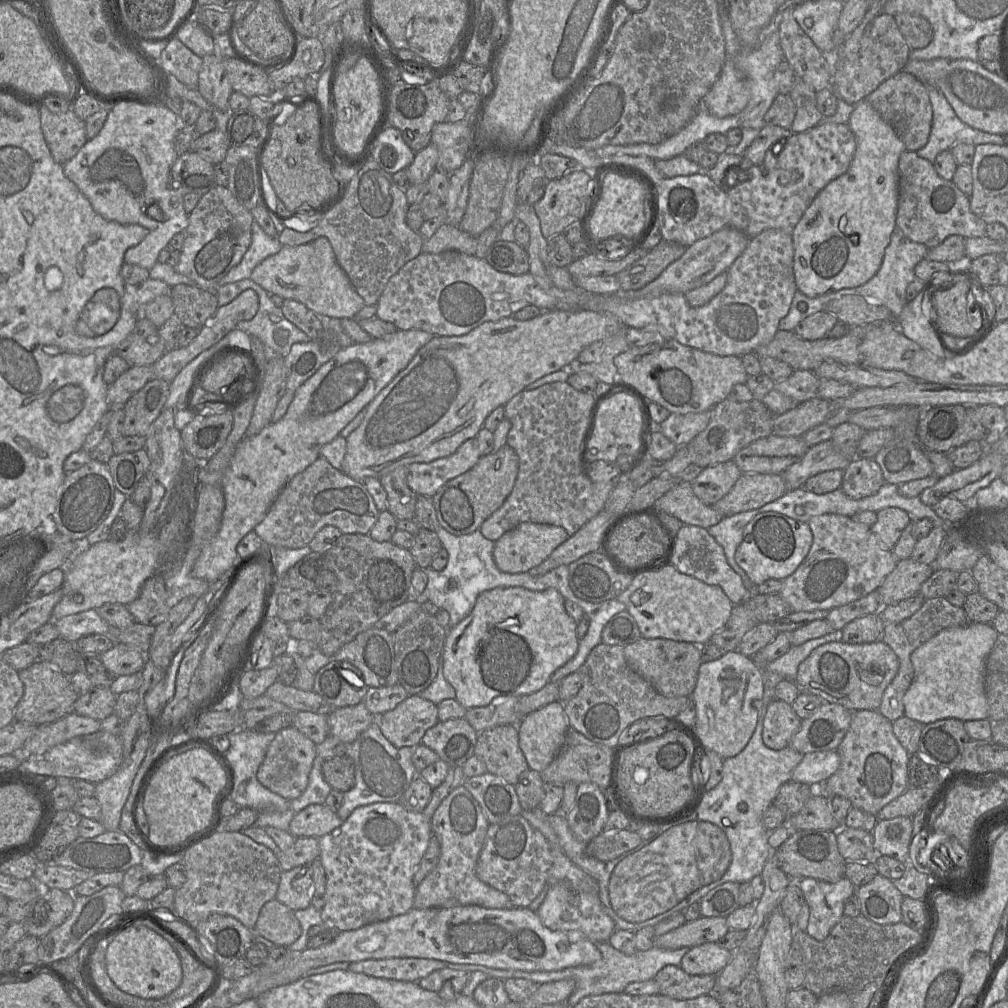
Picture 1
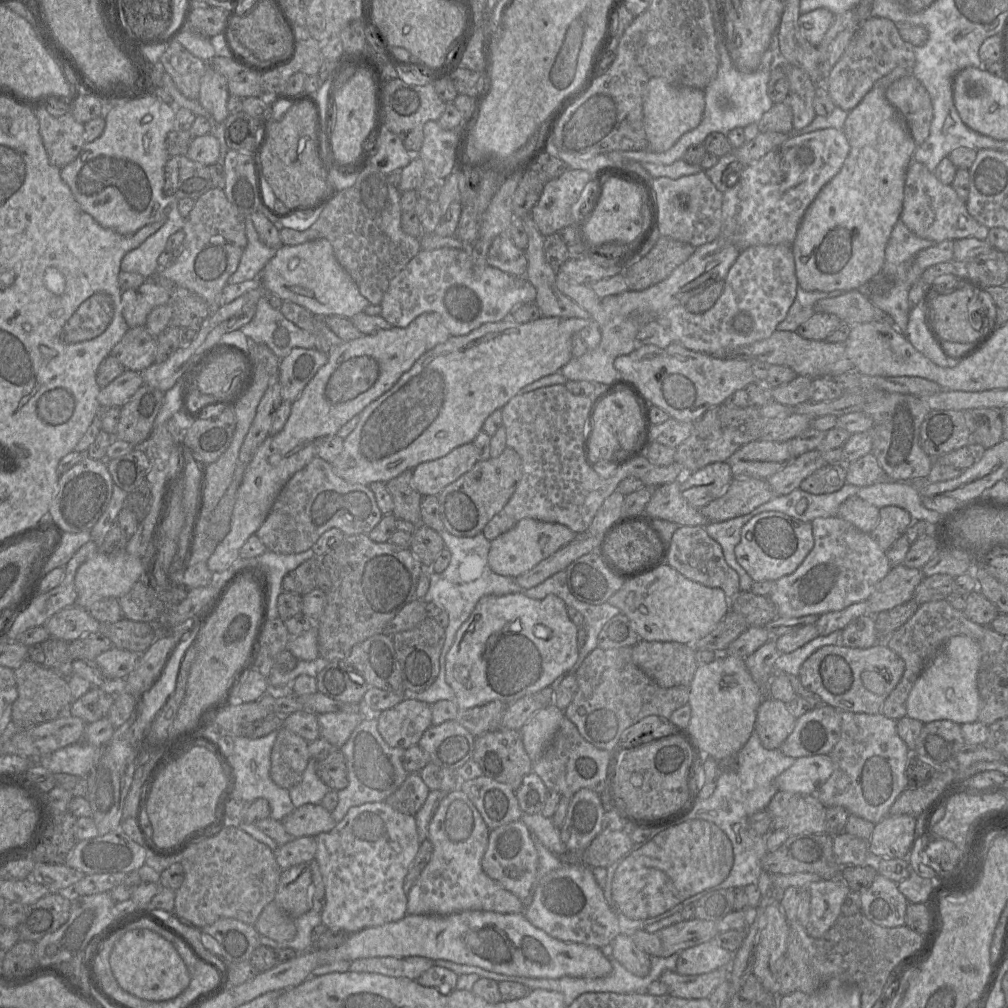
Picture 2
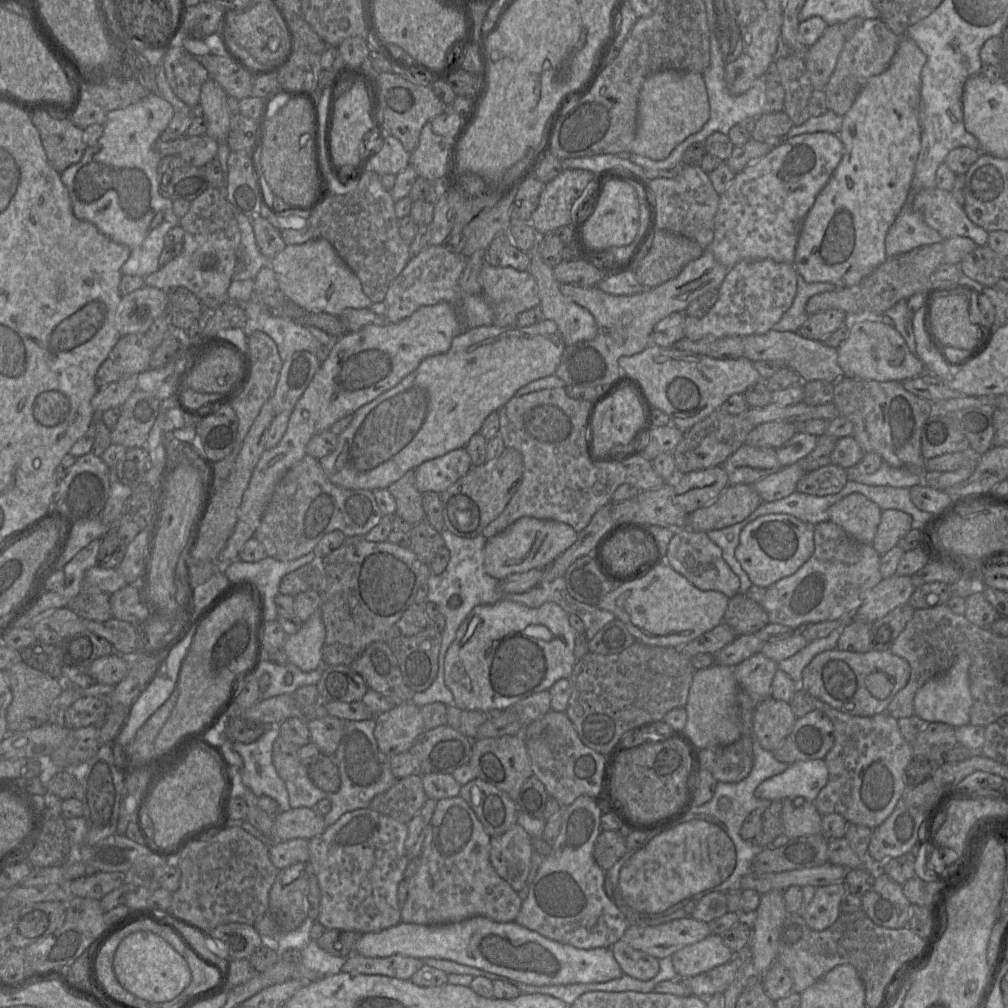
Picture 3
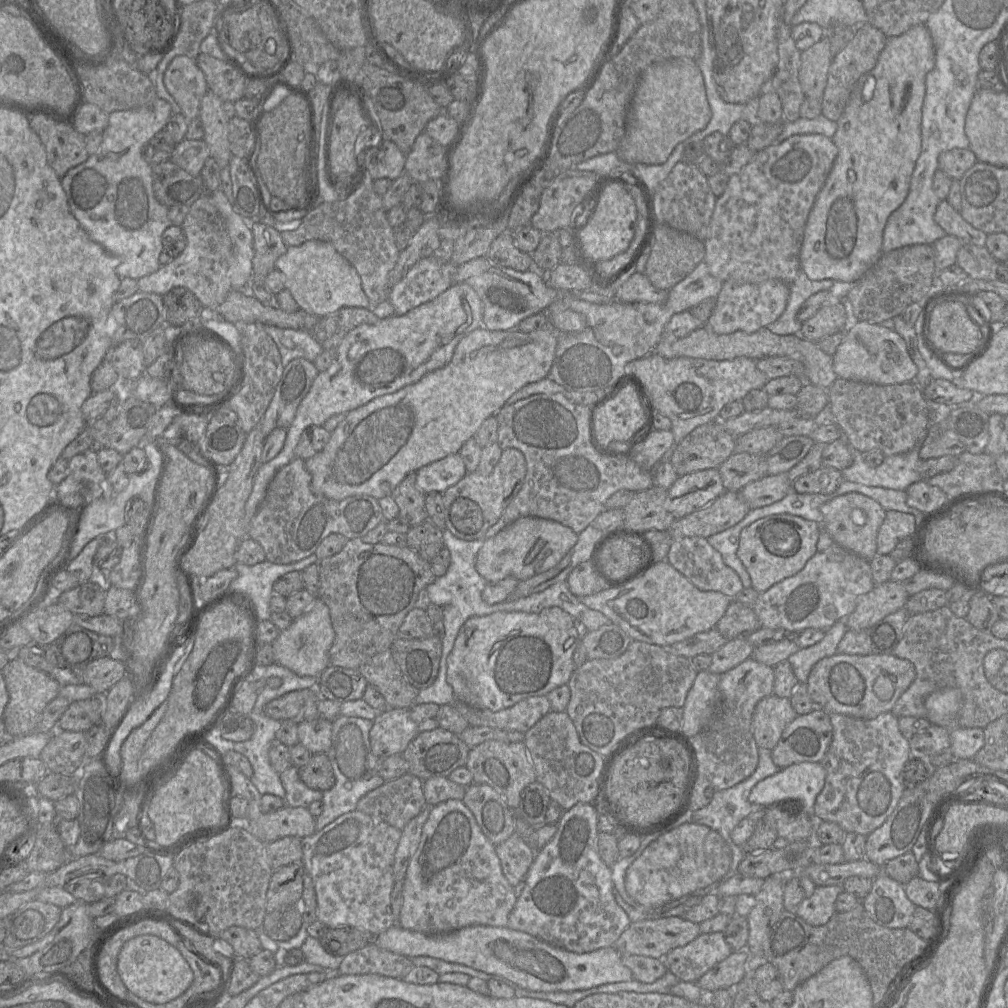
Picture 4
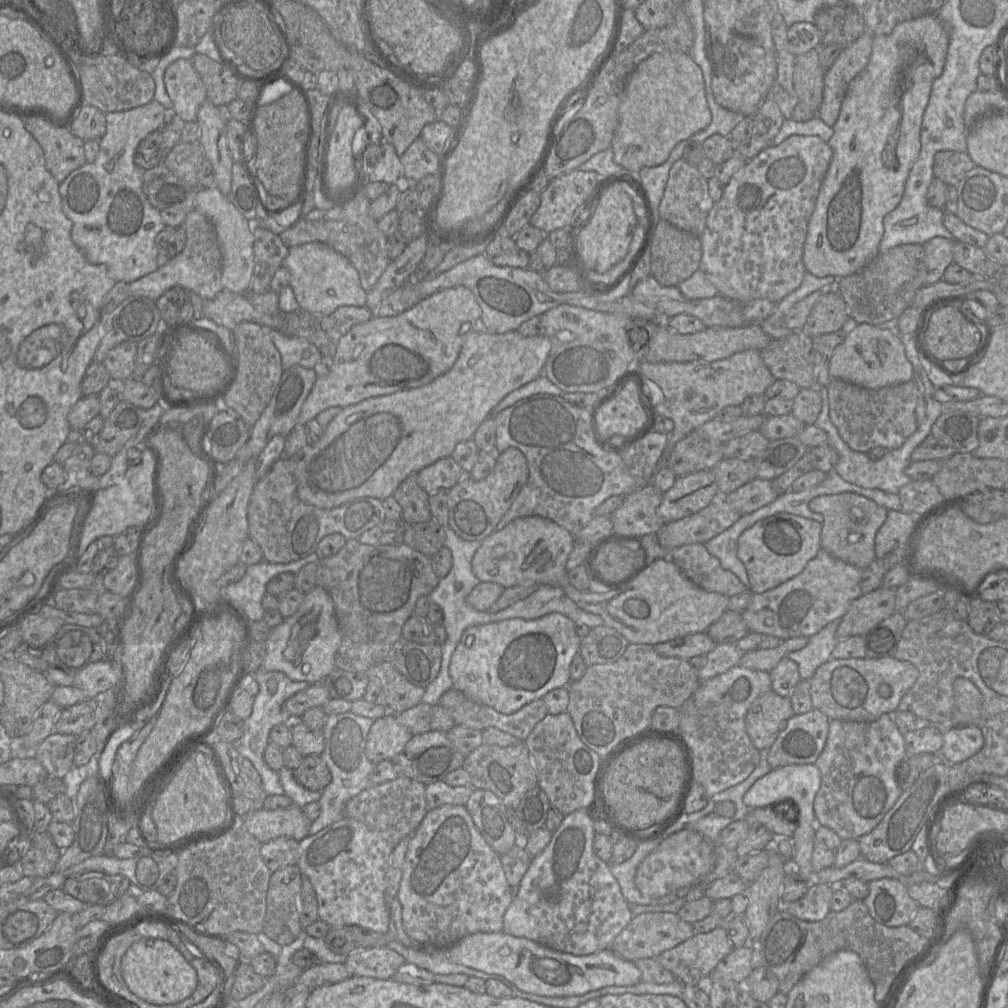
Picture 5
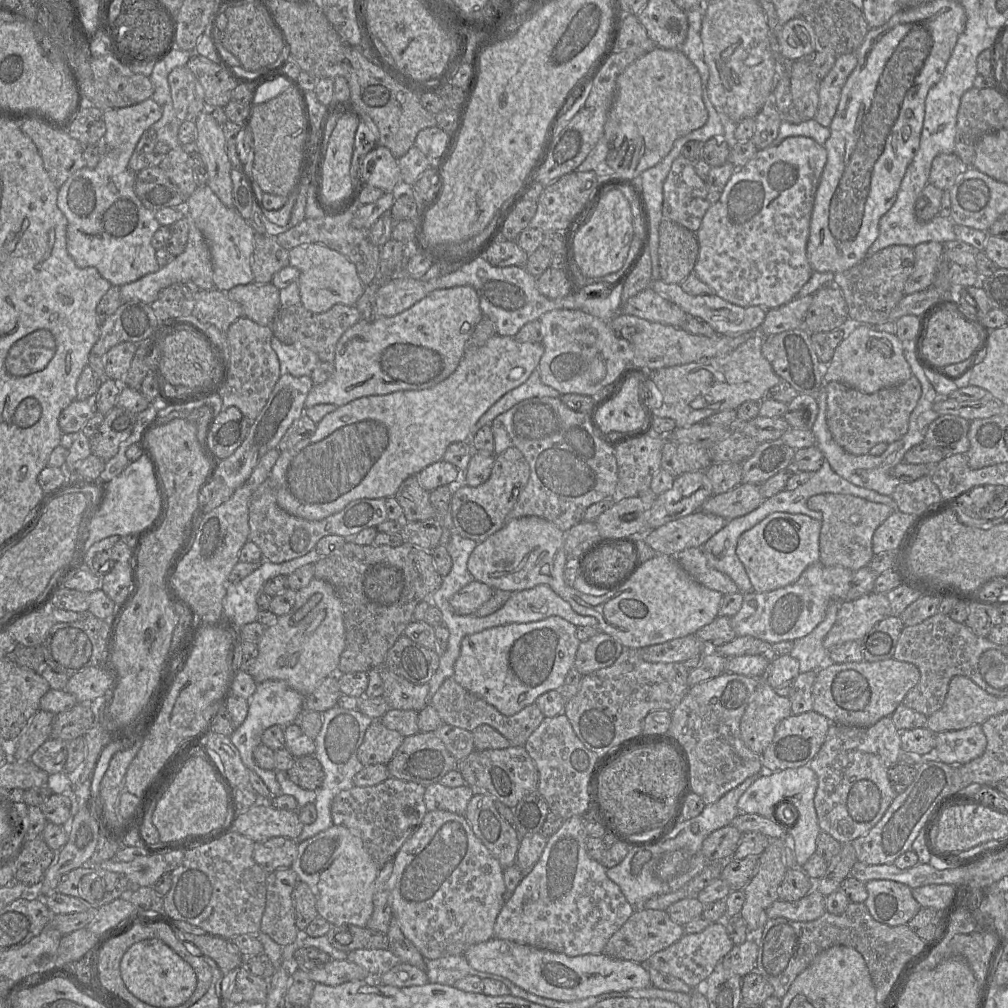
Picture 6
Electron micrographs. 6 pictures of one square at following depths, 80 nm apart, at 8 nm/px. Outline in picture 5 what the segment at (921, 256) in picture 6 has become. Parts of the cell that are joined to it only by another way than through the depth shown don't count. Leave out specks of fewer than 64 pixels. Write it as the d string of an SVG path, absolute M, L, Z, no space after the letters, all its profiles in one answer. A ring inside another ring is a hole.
M935 237L924 243L926 269L923 273L923 285L930 285L943 278L946 268L954 263L953 246L956 240Z

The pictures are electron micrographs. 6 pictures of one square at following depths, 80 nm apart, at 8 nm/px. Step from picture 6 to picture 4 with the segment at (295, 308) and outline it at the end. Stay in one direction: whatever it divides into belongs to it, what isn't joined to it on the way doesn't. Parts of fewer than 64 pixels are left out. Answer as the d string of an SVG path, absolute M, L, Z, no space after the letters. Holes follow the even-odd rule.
M343 307L334 314L320 318L309 333L324 350L334 353L352 329L362 324L376 324L380 320L373 308Z

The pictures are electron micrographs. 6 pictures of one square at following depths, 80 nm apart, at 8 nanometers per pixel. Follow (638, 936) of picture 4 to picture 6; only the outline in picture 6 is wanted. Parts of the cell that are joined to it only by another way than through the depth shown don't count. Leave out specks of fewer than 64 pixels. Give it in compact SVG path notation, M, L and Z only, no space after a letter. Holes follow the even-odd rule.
M636 909L606 943L602 953L615 959L646 964L655 953L666 949L685 934L684 925L674 922L664 910Z

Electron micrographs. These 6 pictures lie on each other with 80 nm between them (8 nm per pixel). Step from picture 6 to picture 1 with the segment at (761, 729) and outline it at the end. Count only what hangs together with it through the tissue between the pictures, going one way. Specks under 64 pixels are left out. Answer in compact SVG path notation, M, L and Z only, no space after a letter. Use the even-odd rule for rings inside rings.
M779 699L772 700L764 716L763 743L773 750L789 746L793 736L799 731L801 722L792 705Z

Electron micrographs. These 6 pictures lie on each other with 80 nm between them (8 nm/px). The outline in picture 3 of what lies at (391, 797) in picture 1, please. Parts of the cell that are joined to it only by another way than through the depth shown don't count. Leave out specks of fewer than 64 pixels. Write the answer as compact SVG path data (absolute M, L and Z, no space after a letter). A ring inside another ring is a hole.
M375 718L344 721L343 736L333 754L334 762L339 769L341 786L337 792L327 795L331 801L331 810L324 815L327 827L346 812L368 808L376 795L385 792L397 781L390 768L392 756L383 753L378 747L374 736L375 726Z

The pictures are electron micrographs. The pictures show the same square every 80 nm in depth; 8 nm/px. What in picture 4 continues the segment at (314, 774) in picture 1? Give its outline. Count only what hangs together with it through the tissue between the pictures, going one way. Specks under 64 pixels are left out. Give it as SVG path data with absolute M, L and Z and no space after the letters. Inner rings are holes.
M291 766L280 773L280 779L286 792L286 805L308 808L314 801L322 800L323 791L309 788L299 777L299 767Z

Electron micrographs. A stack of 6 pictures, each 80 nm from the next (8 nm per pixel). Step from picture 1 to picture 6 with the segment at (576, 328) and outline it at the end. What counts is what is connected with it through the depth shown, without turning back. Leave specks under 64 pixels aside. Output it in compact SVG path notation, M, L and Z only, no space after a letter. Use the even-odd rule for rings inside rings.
M494 335L493 337L489 338L486 343L483 346L480 347L476 347L476 346L468 346L468 341L466 343L466 350L464 352L464 355L462 357L462 359L460 360L456 370L449 376L447 377L445 380L443 380L442 382L436 384L435 386L431 387L431 388L427 388L427 389L423 389L423 390L405 390L405 391L397 391L397 392L393 392L390 394L386 394L386 395L373 395L373 396L366 396L366 397L362 397L359 399L356 399L346 405L340 406L337 408L336 411L327 414L318 424L317 424L317 428L315 433L309 437L308 439L305 439L301 442L299 442L298 444L296 444L294 447L292 447L289 450L283 451L280 453L280 456L276 462L276 464L273 466L271 472L270 472L270 480L273 482L273 489L275 489L276 491L276 499L277 499L277 504L278 506L283 509L284 511L286 511L287 513L299 517L299 518L303 518L306 520L312 520L312 521L318 521L318 520L322 520L332 514L335 514L339 511L341 511L345 506L347 506L350 502L358 500L358 499L362 499L362 498L367 498L367 499L386 499L388 497L393 497L395 496L397 490L399 489L400 485L410 476L412 475L417 475L418 473L420 473L423 469L425 469L426 467L428 467L429 465L438 462L440 460L443 460L443 455L446 451L446 449L448 448L449 445L451 445L452 443L455 442L459 442L459 441L468 441L470 439L470 432L471 429L474 427L474 425L477 423L477 421L480 419L480 417L493 405L495 404L502 396L504 396L507 392L519 387L520 385L522 385L524 382L527 381L527 379L530 377L531 373L538 367L538 364L540 362L540 359L542 357L544 353L544 346L542 343L538 343L538 342L518 342L517 340L515 340L514 337L510 337L510 336L500 336L500 335Z

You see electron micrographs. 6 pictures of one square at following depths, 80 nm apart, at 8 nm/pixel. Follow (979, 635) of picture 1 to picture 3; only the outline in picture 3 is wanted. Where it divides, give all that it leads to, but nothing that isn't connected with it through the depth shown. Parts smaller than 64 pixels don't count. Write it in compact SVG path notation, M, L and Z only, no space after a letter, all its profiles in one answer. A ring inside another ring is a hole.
M962 651L946 672L929 679L915 694L913 700L914 715L927 722L942 722L954 728L970 724L972 706L969 686L970 664L969 654Z

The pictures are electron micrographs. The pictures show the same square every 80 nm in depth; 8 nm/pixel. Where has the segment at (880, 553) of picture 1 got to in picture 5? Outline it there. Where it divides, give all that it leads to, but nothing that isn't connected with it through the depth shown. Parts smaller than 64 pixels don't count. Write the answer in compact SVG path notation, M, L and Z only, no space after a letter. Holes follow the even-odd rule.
M820 549L804 570L790 580L764 593L754 593L742 617L750 632L763 633L787 640L810 637L828 623L842 618L853 600L863 595L862 570Z

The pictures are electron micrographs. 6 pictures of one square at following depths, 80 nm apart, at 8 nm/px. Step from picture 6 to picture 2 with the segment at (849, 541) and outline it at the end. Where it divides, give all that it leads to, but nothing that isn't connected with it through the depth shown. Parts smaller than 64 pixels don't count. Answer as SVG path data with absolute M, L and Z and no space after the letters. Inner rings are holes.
M852 496L840 505L837 516L860 531L870 533L879 522L879 509L858 496Z

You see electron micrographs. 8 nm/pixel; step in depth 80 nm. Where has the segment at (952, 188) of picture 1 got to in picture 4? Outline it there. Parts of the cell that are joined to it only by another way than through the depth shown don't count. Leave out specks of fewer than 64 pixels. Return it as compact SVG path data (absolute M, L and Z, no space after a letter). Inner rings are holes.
M947 199L939 202L934 219L948 235L956 236L964 243L986 246L988 234L968 223Z

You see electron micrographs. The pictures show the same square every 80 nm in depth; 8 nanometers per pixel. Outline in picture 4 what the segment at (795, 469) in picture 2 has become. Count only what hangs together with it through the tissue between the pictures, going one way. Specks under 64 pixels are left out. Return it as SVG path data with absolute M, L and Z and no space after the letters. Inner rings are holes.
M787 473L766 475L747 484L739 492L749 507L755 509L783 499L792 490L792 484Z

